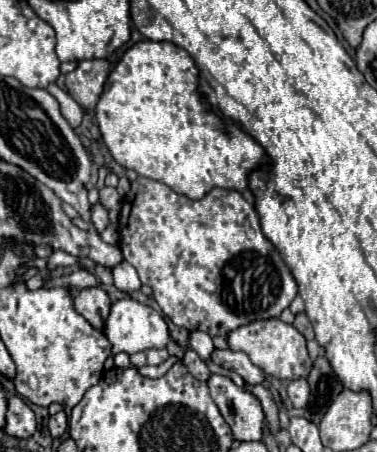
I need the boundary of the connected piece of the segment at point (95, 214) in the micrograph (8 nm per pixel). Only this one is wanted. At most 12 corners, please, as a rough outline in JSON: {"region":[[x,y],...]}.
{"region":[[101,204],[91,208],[97,232],[107,228],[109,216]]}

